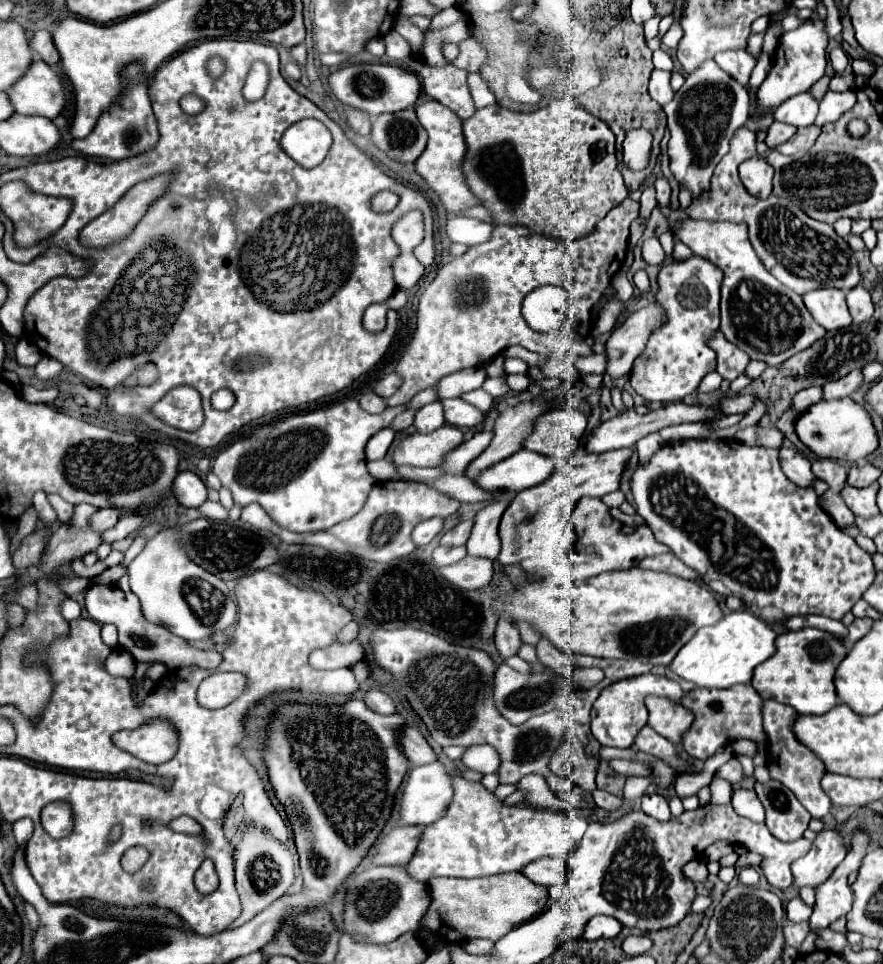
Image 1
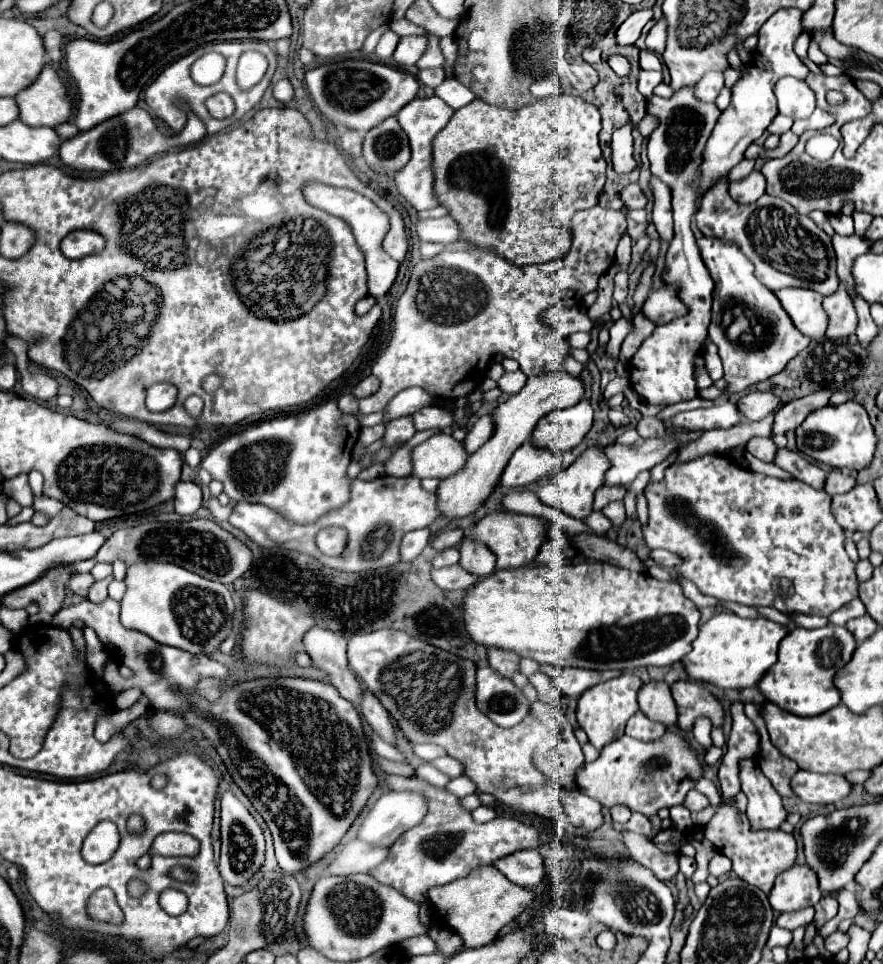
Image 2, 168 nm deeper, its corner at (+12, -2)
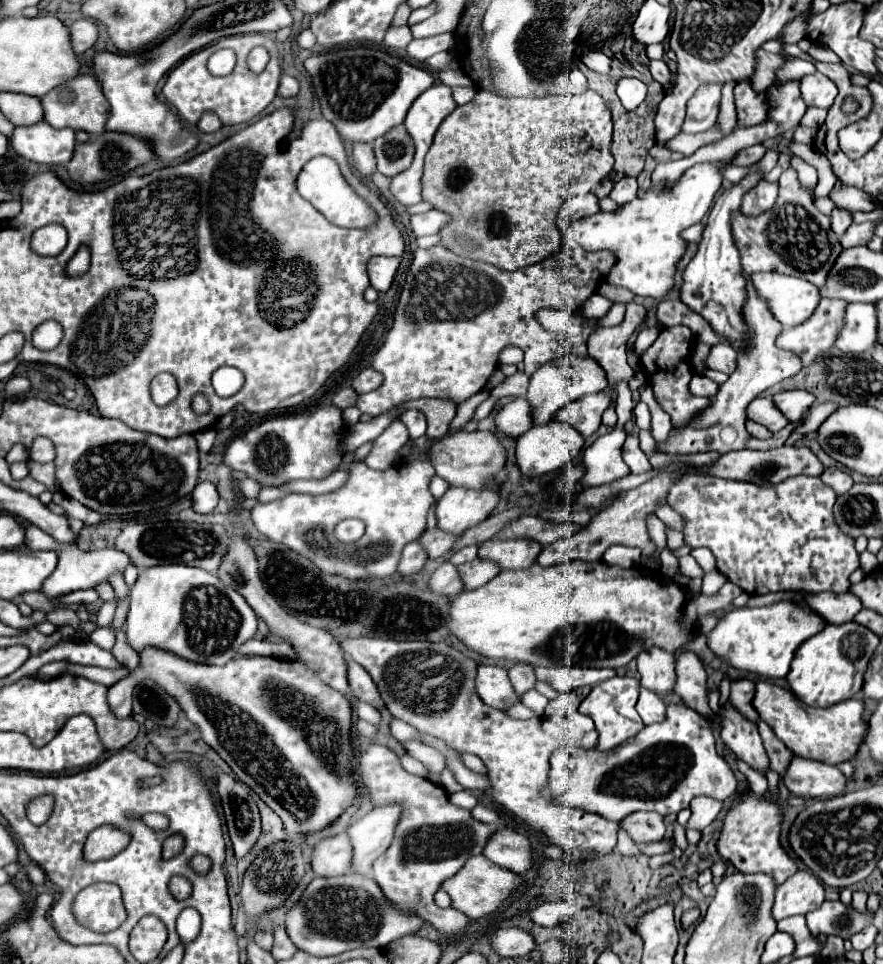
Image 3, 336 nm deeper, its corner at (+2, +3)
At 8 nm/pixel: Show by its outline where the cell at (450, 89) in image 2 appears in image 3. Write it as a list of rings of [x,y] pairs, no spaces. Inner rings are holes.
[[[452,87],[452,91],[454,91],[454,101],[458,105],[468,103],[476,95],[476,89],[474,87]]]

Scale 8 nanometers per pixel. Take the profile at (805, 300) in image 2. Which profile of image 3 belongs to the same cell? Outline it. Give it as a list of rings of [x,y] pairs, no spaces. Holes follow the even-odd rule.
[[[774,271],[754,273],[752,279],[758,295],[770,301],[770,311],[774,311],[784,327],[796,327],[808,321],[820,303],[820,289],[806,279]]]

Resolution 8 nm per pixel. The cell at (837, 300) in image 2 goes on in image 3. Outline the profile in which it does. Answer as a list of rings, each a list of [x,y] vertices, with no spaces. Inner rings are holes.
[[[824,297],[810,321],[782,331],[778,337],[778,347],[800,353],[804,367],[810,365],[818,353],[830,349],[838,339],[838,333],[844,327],[846,307],[848,301],[844,299]]]

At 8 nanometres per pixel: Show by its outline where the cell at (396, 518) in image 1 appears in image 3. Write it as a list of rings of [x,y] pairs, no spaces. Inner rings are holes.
[[[362,461],[350,467],[350,479],[338,491],[326,495],[302,495],[302,493],[288,493],[286,497],[270,503],[258,503],[252,507],[250,517],[256,529],[266,535],[270,541],[284,543],[288,549],[308,557],[318,569],[324,573],[344,575],[350,579],[364,579],[364,577],[388,577],[398,569],[398,561],[406,543],[418,539],[426,529],[426,517],[430,507],[434,505],[434,497],[428,489],[430,479],[434,477],[434,467],[430,461],[414,461],[412,465],[398,465],[386,471],[372,471]],[[342,519],[360,519],[366,523],[366,533],[360,537],[358,543],[340,545],[334,539],[334,527]]]

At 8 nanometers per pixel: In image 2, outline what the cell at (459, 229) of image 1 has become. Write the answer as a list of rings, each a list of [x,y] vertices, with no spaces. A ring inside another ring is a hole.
[[[452,216],[418,220],[416,234],[422,242],[440,242],[440,244],[450,244],[460,238],[460,230]]]

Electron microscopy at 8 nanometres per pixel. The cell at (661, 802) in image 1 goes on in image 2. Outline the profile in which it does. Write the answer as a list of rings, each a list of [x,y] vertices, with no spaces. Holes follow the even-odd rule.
[[[638,812],[632,814],[632,818],[622,826],[622,830],[630,830],[630,832],[636,832],[636,834],[644,834],[646,838],[652,836],[652,824],[650,824],[650,820],[646,816],[638,814]]]

